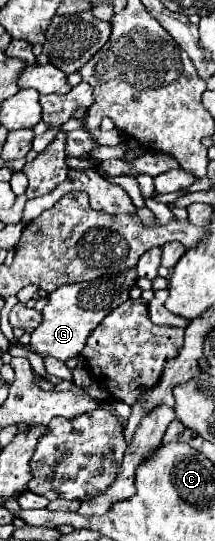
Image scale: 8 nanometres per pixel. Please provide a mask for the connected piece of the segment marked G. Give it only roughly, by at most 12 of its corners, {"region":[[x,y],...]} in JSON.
{"region":[[135,270],[65,284],[31,334],[39,356],[77,356],[135,286]]}

